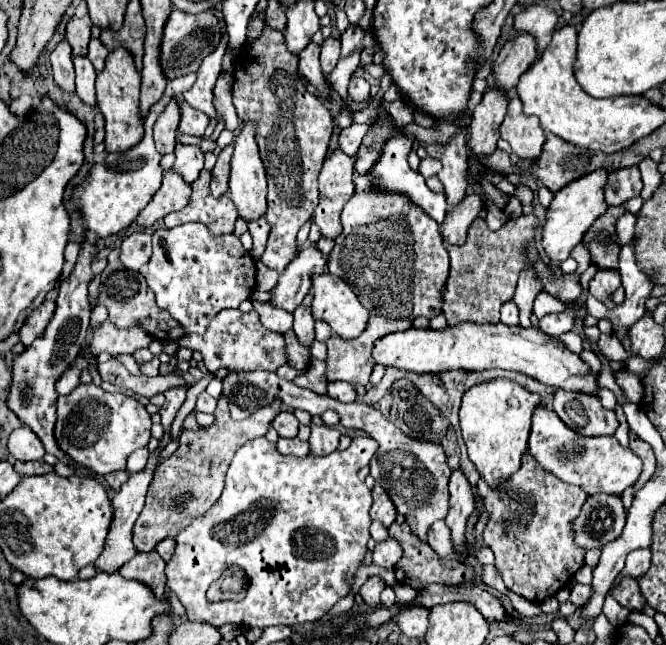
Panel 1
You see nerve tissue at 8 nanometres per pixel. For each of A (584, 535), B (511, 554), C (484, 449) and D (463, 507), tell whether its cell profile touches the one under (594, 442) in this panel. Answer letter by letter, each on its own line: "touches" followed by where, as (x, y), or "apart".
A: touches (605, 493)
B: touches (555, 475)
C: touches (530, 427)
D: apart

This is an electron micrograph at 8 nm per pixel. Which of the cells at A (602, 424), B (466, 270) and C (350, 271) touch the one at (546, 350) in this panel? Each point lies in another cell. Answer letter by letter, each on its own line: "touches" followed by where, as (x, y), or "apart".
A: touches (576, 390)
B: touches (474, 322)
C: touches (384, 335)

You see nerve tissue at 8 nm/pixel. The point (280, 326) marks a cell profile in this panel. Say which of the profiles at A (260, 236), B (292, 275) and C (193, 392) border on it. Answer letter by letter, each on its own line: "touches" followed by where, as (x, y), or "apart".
A: apart
B: touches (279, 308)
C: apart

